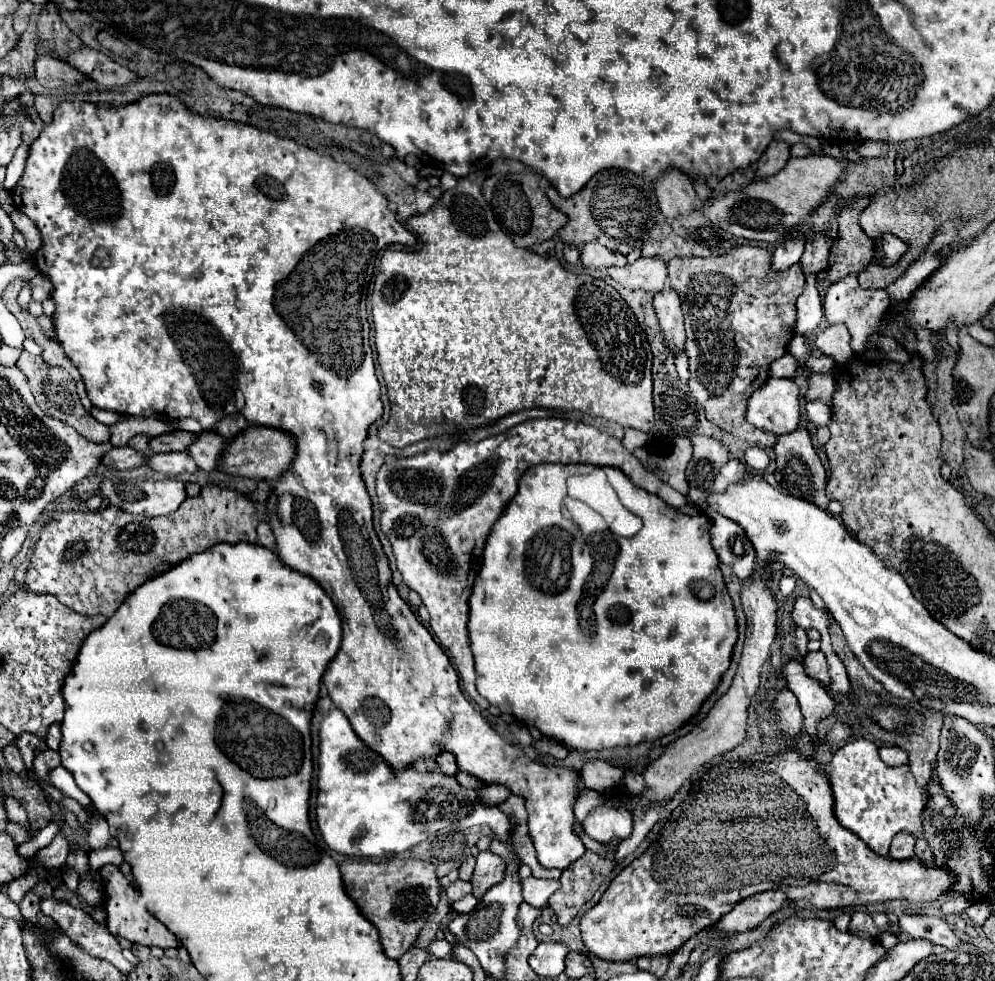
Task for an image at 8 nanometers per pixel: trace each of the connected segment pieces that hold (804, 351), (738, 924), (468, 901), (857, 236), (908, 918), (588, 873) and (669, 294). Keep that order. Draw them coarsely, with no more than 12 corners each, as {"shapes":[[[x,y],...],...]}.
{"shapes":[[[794,334],[788,352],[800,364],[808,362],[806,338]],[[782,890],[740,900],[714,928],[746,932],[784,902]],[[470,894],[468,898],[454,902],[452,910],[468,914],[474,910],[478,900]],[[853,204],[838,218],[838,238],[826,268],[828,284],[860,274],[874,244],[860,228]],[[903,915],[910,938],[926,938],[946,950],[960,950],[944,918]],[[590,850],[560,876],[550,896],[558,924],[570,924],[614,868]],[[664,290],[652,300],[664,346],[684,352],[680,298]]]}

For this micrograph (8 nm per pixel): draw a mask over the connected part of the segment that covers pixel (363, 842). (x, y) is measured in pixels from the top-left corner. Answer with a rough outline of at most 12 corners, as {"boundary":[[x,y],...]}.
{"boundary":[[340,710],[320,726],[316,824],[338,854],[402,854],[508,818],[454,776],[390,772]]}

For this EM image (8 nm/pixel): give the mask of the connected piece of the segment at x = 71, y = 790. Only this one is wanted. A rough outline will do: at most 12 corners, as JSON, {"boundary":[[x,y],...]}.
{"boundary":[[58,766],[50,782],[64,796],[90,806],[90,798],[76,786],[72,774]]}

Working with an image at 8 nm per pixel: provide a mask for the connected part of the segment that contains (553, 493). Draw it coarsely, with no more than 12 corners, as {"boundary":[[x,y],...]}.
{"boundary":[[536,464],[470,596],[478,692],[574,750],[678,730],[738,640],[710,520]]}

